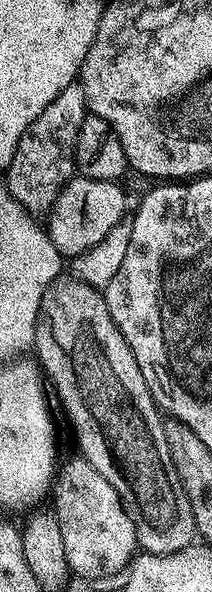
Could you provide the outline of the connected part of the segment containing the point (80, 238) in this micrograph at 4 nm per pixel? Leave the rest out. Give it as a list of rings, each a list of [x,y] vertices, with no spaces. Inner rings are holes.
[[[74,177],[64,186],[58,201],[46,217],[47,235],[61,256],[71,257],[86,253],[91,247],[98,245],[98,241],[102,241],[102,237],[106,237],[106,233],[110,233],[114,225],[125,222],[124,210],[128,207],[128,199],[120,186],[116,181],[83,177]]]

